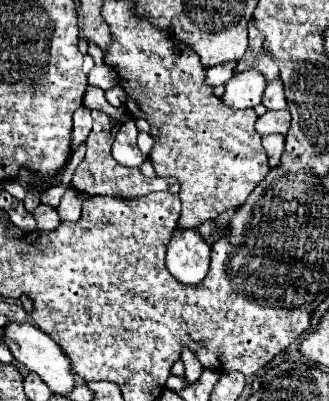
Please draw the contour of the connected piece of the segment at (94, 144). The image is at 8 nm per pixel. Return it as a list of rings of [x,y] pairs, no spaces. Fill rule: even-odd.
[[[91,110],[93,116],[93,130],[87,138],[87,156],[77,166],[73,174],[73,186],[81,192],[87,192],[91,196],[123,196],[123,198],[135,198],[135,196],[147,196],[149,192],[169,191],[178,194],[180,186],[176,178],[147,178],[139,172],[139,168],[127,168],[113,160],[111,156],[111,144],[115,140],[115,134],[119,132],[121,124],[113,118],[109,118],[105,112]]]

